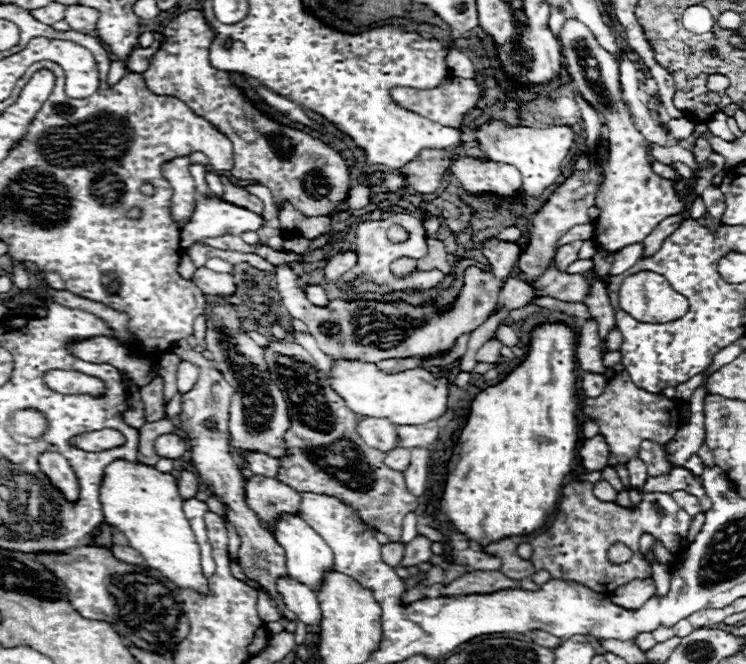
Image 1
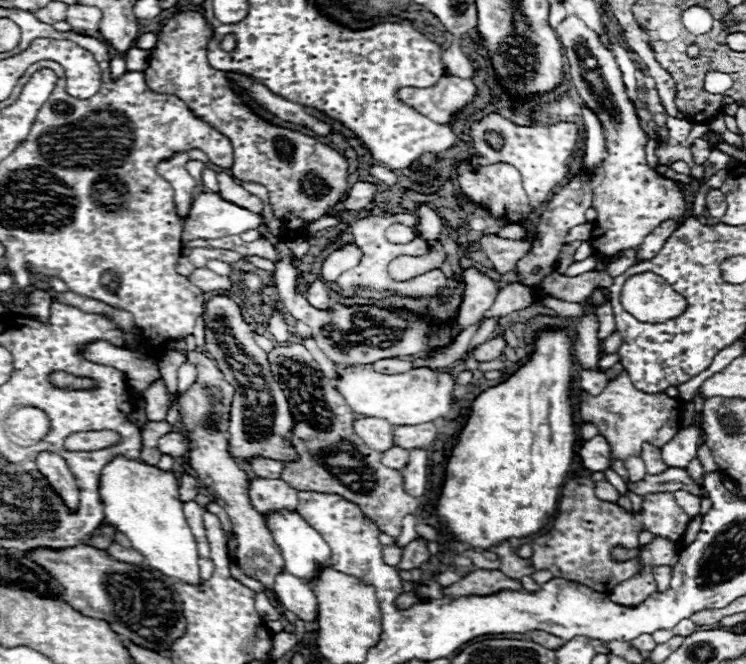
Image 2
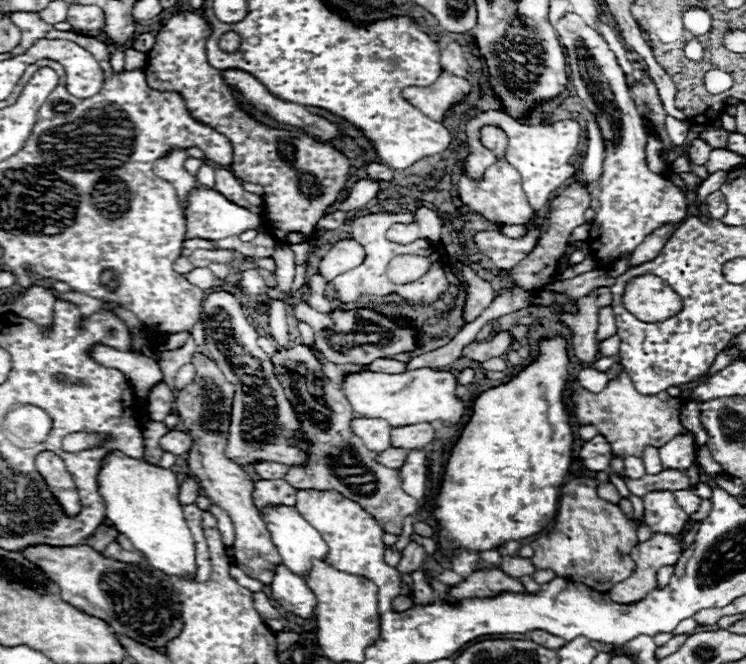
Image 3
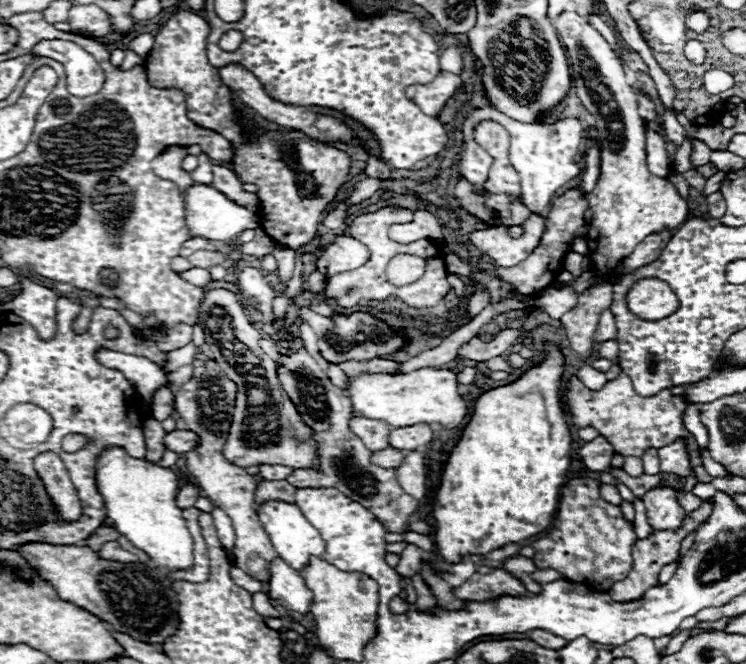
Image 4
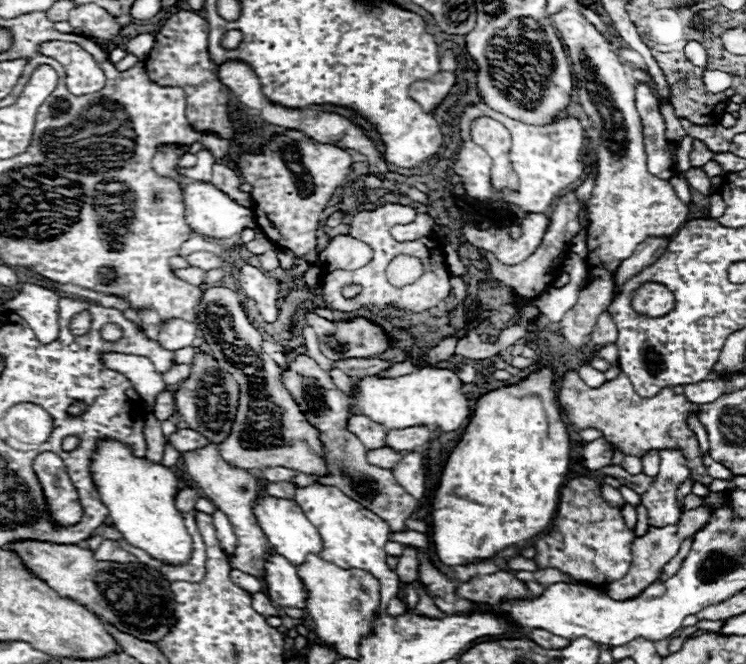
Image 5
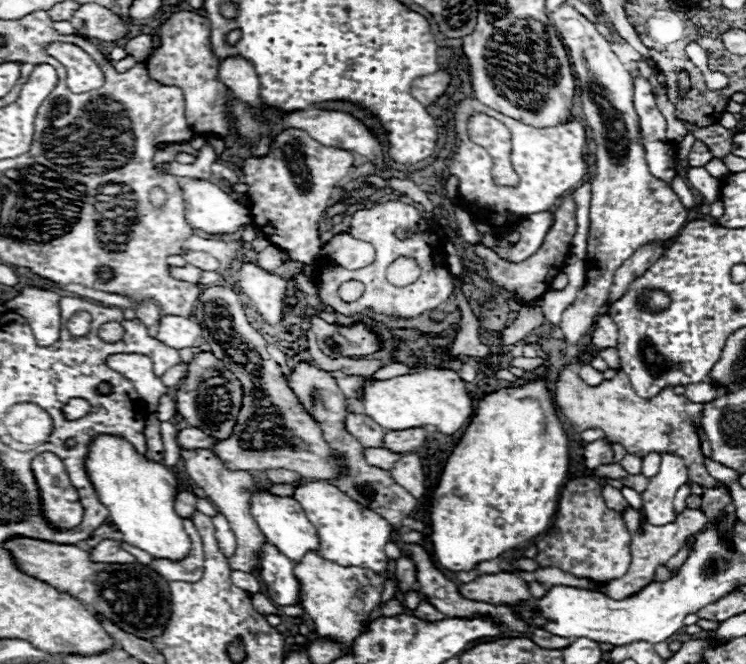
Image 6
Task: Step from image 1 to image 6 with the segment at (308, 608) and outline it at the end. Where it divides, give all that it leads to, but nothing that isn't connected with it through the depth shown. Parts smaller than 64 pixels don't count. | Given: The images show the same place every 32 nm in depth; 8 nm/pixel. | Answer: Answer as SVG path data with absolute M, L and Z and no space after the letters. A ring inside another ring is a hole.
M264 542L260 554L260 580L266 584L268 596L280 606L298 604L298 580L294 580L292 560L288 560L278 548L270 542Z

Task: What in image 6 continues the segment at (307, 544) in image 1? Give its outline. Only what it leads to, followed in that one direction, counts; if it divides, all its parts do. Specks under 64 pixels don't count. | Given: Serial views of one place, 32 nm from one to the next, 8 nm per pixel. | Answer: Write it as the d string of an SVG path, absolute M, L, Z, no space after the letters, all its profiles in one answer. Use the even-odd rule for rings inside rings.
M260 488L252 494L250 498L250 512L258 524L258 528L262 530L262 534L266 536L266 540L270 544L276 544L276 548L288 556L292 562L298 562L308 550L318 550L318 536L316 536L316 528L308 522L302 506L292 500L292 498L280 498L270 494L266 488Z

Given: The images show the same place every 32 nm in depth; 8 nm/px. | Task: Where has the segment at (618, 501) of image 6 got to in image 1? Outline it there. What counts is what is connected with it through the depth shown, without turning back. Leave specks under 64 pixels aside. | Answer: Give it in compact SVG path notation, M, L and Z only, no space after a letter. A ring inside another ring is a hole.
M600 480L600 482L594 484L594 496L600 498L600 500L604 500L604 502L614 502L616 496L618 496L618 492L606 480Z

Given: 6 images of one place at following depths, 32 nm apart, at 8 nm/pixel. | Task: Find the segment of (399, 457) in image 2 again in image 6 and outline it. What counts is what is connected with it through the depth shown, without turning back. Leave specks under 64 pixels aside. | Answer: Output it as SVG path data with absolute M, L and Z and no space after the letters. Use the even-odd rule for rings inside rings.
M364 448L364 458L370 466L382 468L382 470L390 470L394 462L400 460L400 456L396 456L394 452L388 452L386 448Z

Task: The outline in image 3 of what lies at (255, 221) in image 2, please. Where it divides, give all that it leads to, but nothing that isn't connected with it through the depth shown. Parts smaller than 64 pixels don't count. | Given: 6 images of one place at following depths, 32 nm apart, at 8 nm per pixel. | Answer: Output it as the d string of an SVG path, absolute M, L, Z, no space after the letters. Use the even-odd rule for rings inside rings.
M198 186L190 190L188 194L188 206L186 206L186 228L188 236L186 238L206 238L206 240L222 240L228 236L238 236L244 230L256 230L262 224L262 216L226 200L220 192Z

